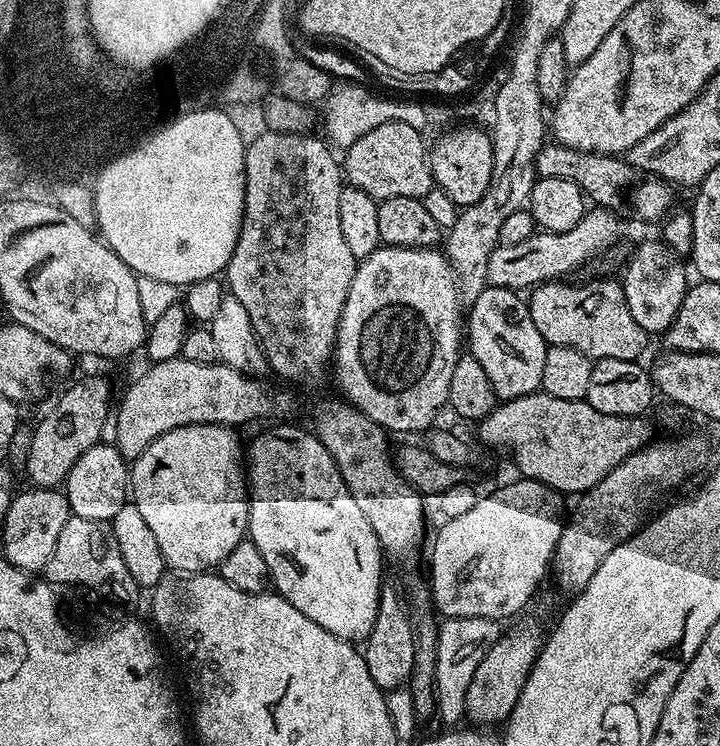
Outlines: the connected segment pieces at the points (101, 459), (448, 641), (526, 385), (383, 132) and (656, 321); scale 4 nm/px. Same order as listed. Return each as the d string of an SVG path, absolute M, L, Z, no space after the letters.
M101 442L90 446L70 470L68 479L63 481L62 491L68 498L71 515L78 518L110 522L122 506L130 500L130 464L122 458L115 443Z
M444 618L438 624L438 642L436 643L436 710L444 726L456 726L465 719L466 686L470 686L470 678L474 678L474 670L478 670L478 662L494 646L494 642L502 635L499 623L490 618Z
M486 287L478 294L478 302L467 309L466 348L470 355L478 358L482 370L486 370L486 378L490 378L490 386L494 386L497 401L522 398L540 388L549 347L534 327L528 301L519 291Z
M391 120L382 122L382 126L374 126L370 134L362 134L358 142L354 142L342 156L342 172L347 183L353 188L362 190L373 196L377 202L395 196L406 198L423 198L434 187L432 183L432 167L428 165L429 149L424 148L421 129L410 126L404 120Z
M660 238L648 240L633 250L622 275L626 306L630 306L634 322L638 322L638 326L642 326L642 330L649 334L663 334L674 322L690 287L689 269L686 264L684 269L684 264L685 261Z

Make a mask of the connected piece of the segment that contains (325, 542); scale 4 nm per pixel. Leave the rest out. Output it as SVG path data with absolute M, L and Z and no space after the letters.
M288 422L277 423L280 424L277 428L268 428L265 432L258 433L253 438L252 445L247 445L246 448L246 483L248 486L247 539L252 540L254 546L258 546L258 550L266 562L266 570L268 571L271 587L282 598L286 598L286 602L290 602L290 606L294 606L294 610L302 610L302 614L306 614L306 618L310 618L310 622L318 622L318 626L322 626L322 630L330 630L330 634L334 634L338 638L349 642L363 642L368 639L370 630L374 626L374 618L378 618L380 589L385 583L384 564L386 565L386 557L380 551L380 539L374 534L374 530L370 527L370 522L366 522L358 502L354 502L354 498L348 493L346 482L342 478L334 458L330 458L326 446L322 446L322 442L309 429L307 432L304 428L295 428L292 424L284 423Z

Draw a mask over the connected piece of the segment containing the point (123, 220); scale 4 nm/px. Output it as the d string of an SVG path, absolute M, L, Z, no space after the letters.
M197 107L195 110L185 111L180 114L172 124L163 125L159 130L153 131L149 140L141 142L137 148L129 150L125 156L112 160L96 176L92 201L96 203L96 228L105 244L130 266L137 277L158 279L177 286L187 286L199 280L210 280L219 277L225 271L234 254L234 246L238 246L238 234L242 230L242 218L244 217L244 150L246 147L245 137L240 137L240 128L227 116L227 111L219 107Z

